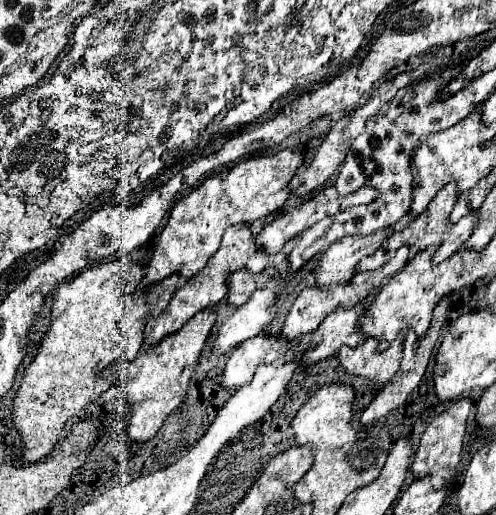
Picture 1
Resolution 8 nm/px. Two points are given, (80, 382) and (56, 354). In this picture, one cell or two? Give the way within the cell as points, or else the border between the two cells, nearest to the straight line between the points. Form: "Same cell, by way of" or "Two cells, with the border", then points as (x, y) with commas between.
Same cell, by way of (60, 374)

